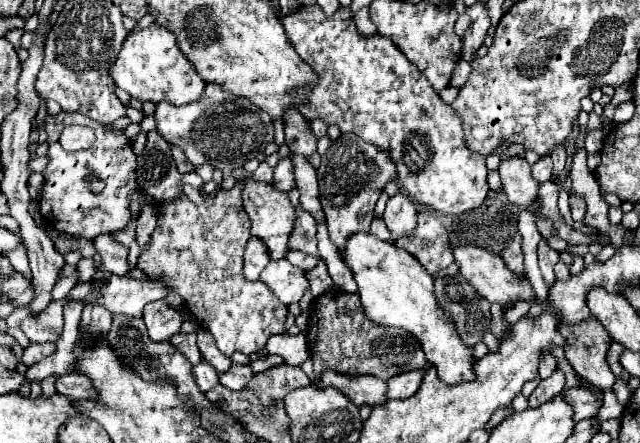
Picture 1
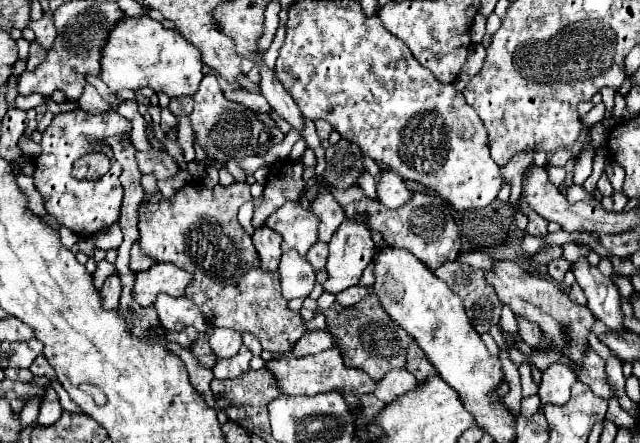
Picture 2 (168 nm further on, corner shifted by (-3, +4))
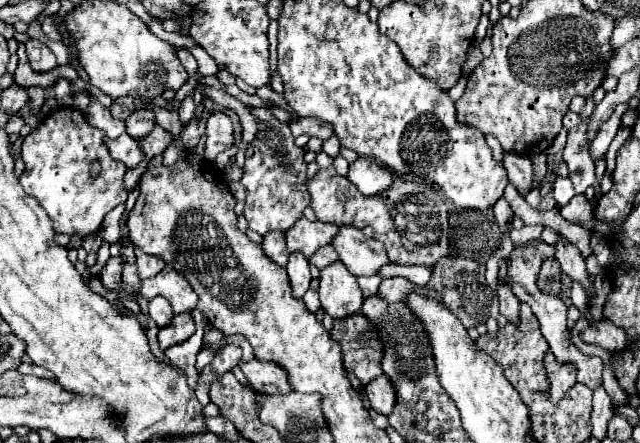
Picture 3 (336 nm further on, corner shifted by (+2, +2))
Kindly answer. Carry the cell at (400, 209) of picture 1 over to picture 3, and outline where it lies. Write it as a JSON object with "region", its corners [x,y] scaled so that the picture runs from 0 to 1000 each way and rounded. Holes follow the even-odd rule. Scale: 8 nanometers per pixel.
{"region":[[[563,354],[559,363],[553,363],[547,372],[544,404],[563,427],[566,440],[584,445],[613,418],[616,395],[606,381],[600,381],[600,372],[581,363],[581,359]]]}

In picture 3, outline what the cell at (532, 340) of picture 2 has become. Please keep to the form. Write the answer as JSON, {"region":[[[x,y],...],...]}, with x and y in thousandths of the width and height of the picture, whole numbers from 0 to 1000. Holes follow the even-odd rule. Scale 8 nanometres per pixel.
{"region":[[[778,643],[778,675],[781,711],[788,711],[800,734],[813,734],[813,675],[791,643]]]}

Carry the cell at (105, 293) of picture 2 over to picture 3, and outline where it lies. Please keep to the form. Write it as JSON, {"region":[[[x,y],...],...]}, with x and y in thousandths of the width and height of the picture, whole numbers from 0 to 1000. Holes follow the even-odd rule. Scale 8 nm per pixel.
{"region":[[[172,580],[172,589],[166,594],[166,603],[156,616],[156,634],[163,639],[166,652],[181,652],[188,643],[188,580]]]}

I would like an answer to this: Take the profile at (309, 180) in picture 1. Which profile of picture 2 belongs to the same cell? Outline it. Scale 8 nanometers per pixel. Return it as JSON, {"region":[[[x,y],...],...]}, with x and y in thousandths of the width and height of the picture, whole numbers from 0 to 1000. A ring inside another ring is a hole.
{"region":[[[502,427],[495,449],[486,458],[486,476],[498,490],[498,540],[514,549],[533,499],[539,499],[539,481],[533,476],[533,463],[520,449],[520,440],[511,427]]]}

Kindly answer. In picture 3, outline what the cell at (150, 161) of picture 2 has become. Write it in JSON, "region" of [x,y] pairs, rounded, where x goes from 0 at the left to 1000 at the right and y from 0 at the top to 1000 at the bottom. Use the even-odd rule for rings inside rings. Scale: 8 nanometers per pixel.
{"region":[[[197,300],[191,309],[184,309],[184,314],[169,314],[169,309],[163,309],[163,314],[166,314],[166,327],[169,327],[175,354],[181,363],[191,363],[200,381],[216,377],[228,359],[228,350],[219,336],[219,327],[213,323],[213,314],[206,314]]]}

